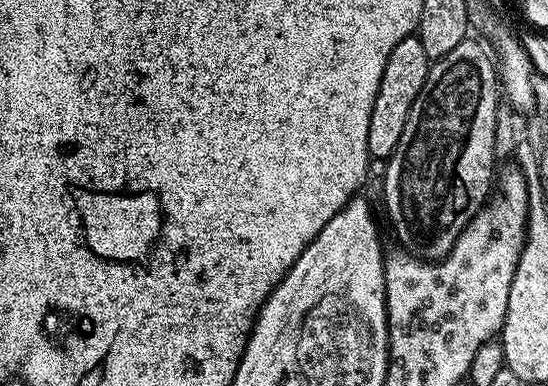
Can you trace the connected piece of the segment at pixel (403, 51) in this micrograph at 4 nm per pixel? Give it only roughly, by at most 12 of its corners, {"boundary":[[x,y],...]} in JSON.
{"boundary":[[419,36],[386,59],[370,111],[369,158],[398,147],[428,78]]}

